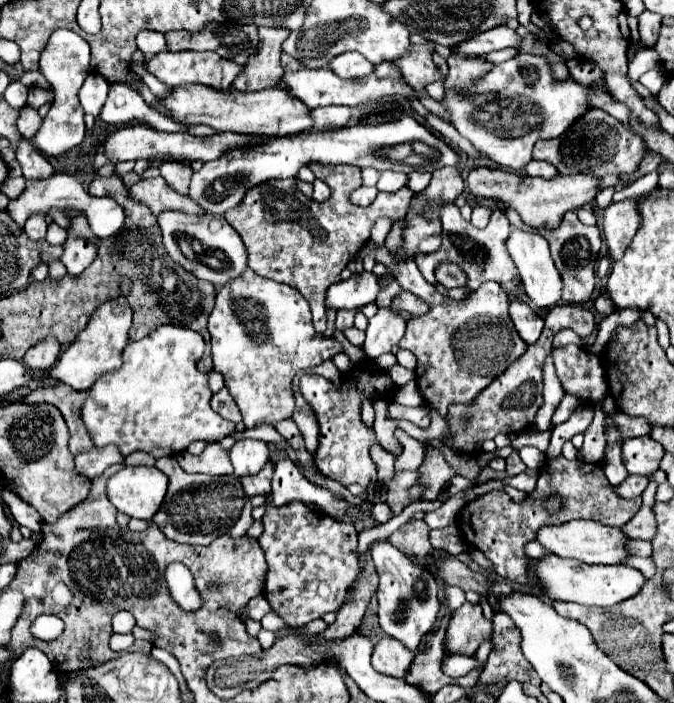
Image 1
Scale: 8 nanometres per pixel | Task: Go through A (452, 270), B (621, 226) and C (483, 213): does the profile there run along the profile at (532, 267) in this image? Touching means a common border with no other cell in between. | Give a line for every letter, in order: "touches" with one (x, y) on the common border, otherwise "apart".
A: apart
B: apart
C: apart

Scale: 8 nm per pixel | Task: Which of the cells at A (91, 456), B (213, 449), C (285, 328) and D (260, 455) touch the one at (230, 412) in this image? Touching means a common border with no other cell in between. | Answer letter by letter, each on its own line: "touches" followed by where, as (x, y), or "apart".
A: apart
B: apart
C: touches (235, 402)
D: apart

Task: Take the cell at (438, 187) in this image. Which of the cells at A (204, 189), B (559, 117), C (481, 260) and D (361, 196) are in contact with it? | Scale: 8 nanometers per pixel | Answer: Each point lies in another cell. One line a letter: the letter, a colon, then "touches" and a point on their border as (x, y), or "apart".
A: touches (443, 166)
B: apart
C: touches (443, 199)
D: apart

